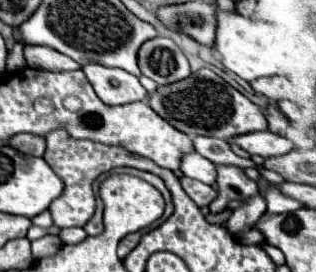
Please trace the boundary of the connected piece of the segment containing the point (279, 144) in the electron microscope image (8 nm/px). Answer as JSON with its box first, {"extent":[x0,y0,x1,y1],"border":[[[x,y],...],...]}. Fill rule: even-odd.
{"extent":[229,131,295,157],"border":[[[257,131],[257,133],[247,133],[247,135],[239,135],[235,139],[231,139],[229,143],[235,143],[239,147],[243,147],[249,155],[261,155],[261,157],[273,157],[273,155],[283,155],[289,153],[295,145],[285,139],[279,137],[271,131]]]}

